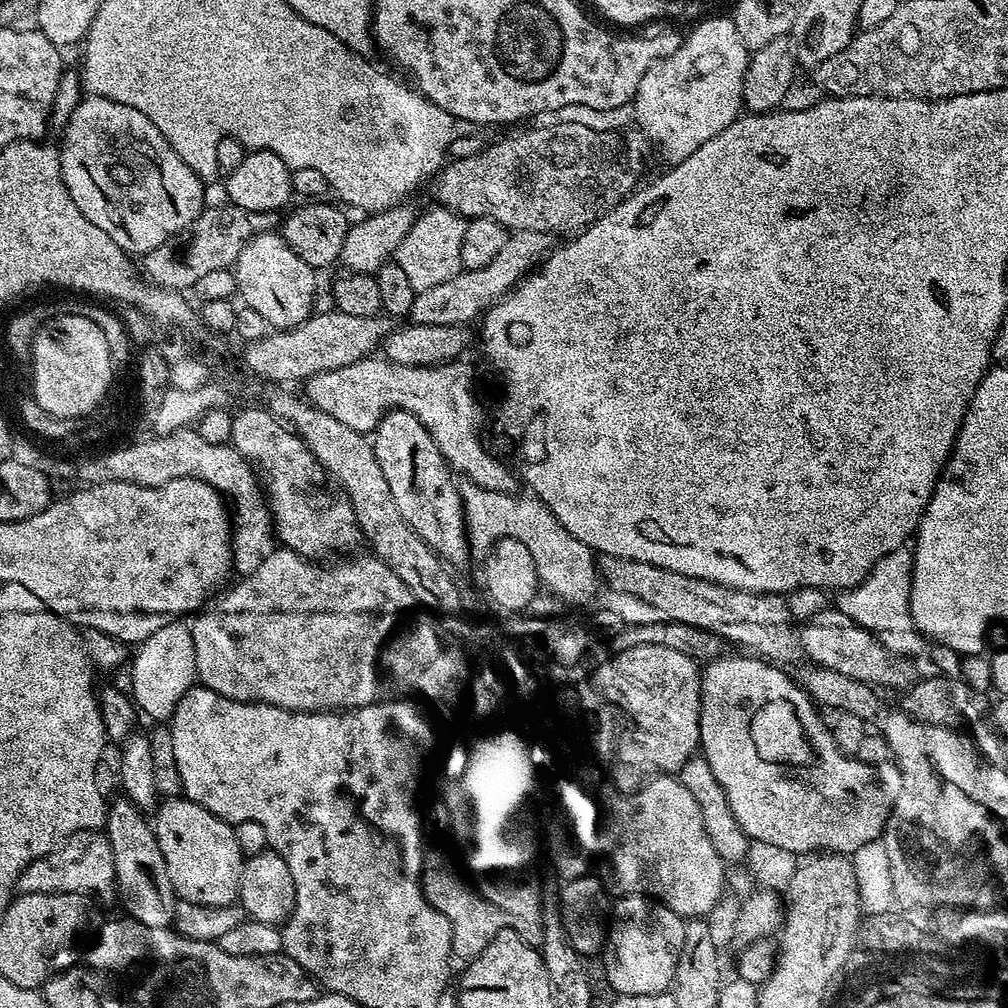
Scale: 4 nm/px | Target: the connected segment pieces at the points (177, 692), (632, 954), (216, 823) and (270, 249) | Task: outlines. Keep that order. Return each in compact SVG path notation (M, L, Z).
M183 619L172 620L166 626L154 630L150 638L141 640L132 660L132 688L130 695L135 707L140 708L152 722L171 721L178 702L194 686L196 663L192 630Z
M624 894L610 912L610 923L606 928L606 943L602 949L604 956L604 976L613 988L613 993L626 994L658 994L672 988L674 970L678 966L678 954L682 954L682 938L685 921L674 914L655 899L643 894Z
M187 798L165 799L155 809L154 815L156 841L162 850L162 858L166 858L166 874L170 874L170 882L177 897L186 902L202 902L206 906L236 904L240 894L240 875L246 857L240 852L233 825L210 814L210 810Z
M279 231L258 233L246 242L234 265L236 290L247 307L258 310L266 318L269 329L287 330L298 326L313 315L313 300L317 296L317 269L312 268L290 246L286 246Z

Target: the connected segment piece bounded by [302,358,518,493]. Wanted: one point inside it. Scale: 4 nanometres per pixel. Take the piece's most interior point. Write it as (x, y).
(443, 397)

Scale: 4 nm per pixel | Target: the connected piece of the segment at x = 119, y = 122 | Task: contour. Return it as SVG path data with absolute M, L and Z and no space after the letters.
M85 95L80 105L70 114L68 124L62 129L64 145L59 145L60 169L66 182L66 190L70 190L70 198L98 226L98 230L106 230L114 242L129 254L145 254L171 236L177 235L190 226L206 207L204 201L205 181L200 179L182 158L162 138L158 126L142 114L142 110L134 110L134 106L126 106L122 102L114 102L105 96Z

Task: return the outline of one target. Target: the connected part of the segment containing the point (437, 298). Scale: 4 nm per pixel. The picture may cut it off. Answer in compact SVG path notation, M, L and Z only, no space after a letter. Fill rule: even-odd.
M540 231L512 232L497 256L486 266L463 270L458 275L416 292L409 313L411 323L420 325L467 325L469 321L483 315L502 296L508 294L528 272L533 271L551 249L551 235Z

